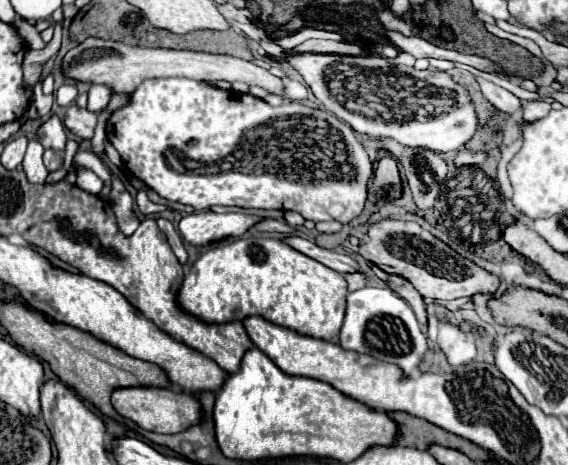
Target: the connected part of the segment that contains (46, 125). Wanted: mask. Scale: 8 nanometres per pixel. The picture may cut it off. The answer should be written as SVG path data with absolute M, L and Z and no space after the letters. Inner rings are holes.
M51 115L47 121L41 123L41 127L37 129L37 141L45 149L65 149L67 137L65 137L63 123L57 115Z

